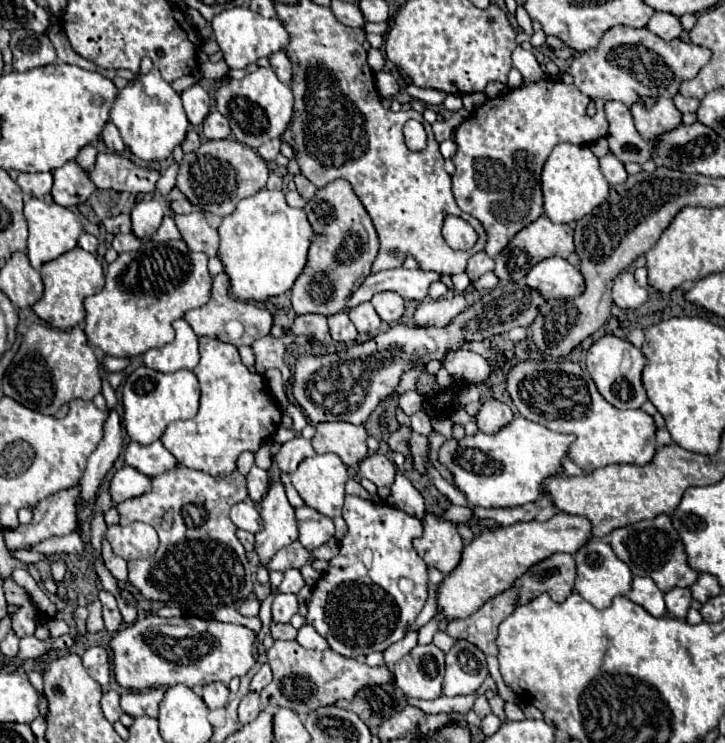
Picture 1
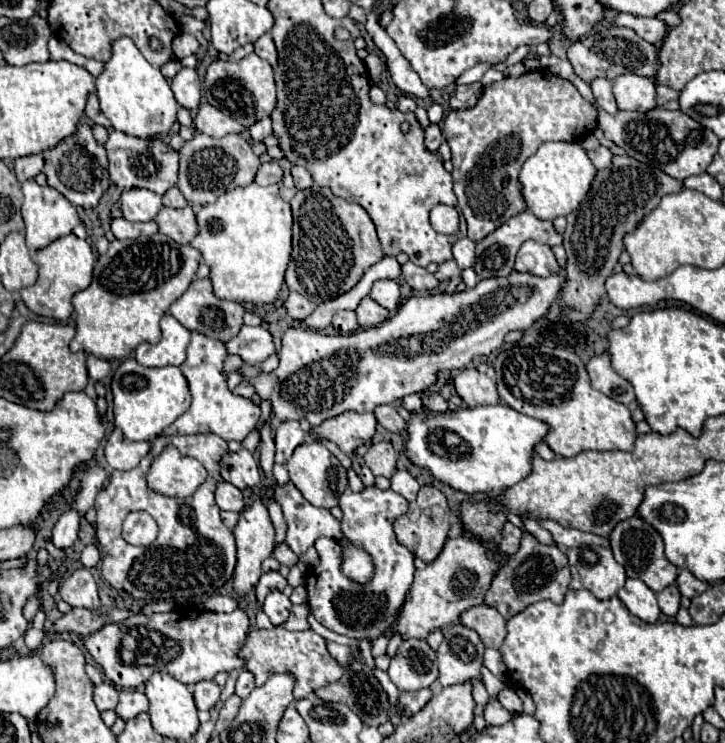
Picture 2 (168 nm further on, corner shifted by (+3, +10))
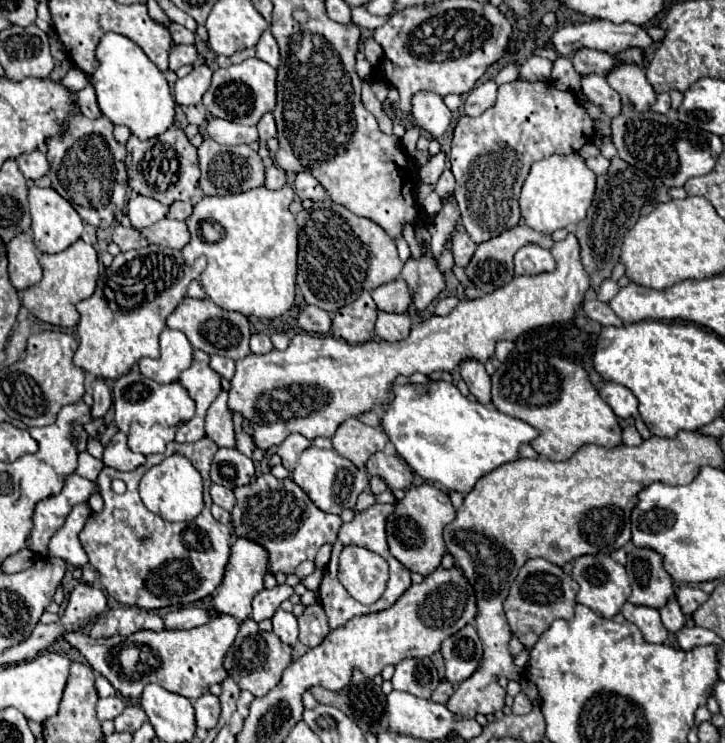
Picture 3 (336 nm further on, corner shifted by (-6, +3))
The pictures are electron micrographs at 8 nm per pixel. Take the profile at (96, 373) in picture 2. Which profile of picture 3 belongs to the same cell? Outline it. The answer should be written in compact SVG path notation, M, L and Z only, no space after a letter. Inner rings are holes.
M95 378L93 380L93 406L91 406L91 416L103 418L111 408L111 390L107 388L105 380Z

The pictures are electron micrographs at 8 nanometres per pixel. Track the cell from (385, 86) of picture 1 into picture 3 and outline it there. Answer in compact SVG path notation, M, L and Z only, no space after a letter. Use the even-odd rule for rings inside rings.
M365 38L365 40L363 40L363 46L365 46L365 56L367 56L367 60L371 62L373 68L377 68L379 62L381 62L381 58L383 58L381 46L379 46L373 38Z

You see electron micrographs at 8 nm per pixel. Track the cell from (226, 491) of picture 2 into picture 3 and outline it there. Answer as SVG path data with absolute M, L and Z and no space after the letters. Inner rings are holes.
M211 484L211 498L217 506L225 508L225 510L231 510L235 506L235 496L229 488L225 486L219 486L219 484Z

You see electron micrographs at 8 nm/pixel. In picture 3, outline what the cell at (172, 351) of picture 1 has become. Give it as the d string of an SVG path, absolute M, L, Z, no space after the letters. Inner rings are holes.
M165 328L159 336L161 344L161 356L159 358L141 358L139 370L143 376L159 382L159 384L171 384L179 378L183 370L187 370L193 362L193 348L187 340L187 336L179 330Z

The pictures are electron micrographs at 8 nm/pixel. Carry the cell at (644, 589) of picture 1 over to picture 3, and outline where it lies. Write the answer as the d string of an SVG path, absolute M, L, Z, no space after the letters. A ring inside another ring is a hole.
M627 602L623 606L621 614L641 630L641 636L645 642L649 642L649 644L665 644L667 642L669 632L661 624L659 610L647 608L647 606L633 606Z

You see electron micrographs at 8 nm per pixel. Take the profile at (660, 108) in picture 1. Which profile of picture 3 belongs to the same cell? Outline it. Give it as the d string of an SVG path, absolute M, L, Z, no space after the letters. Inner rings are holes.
M619 62L607 76L607 82L613 90L619 92L625 104L633 104L639 112L645 112L655 102L655 90L647 82L641 66L631 62Z

